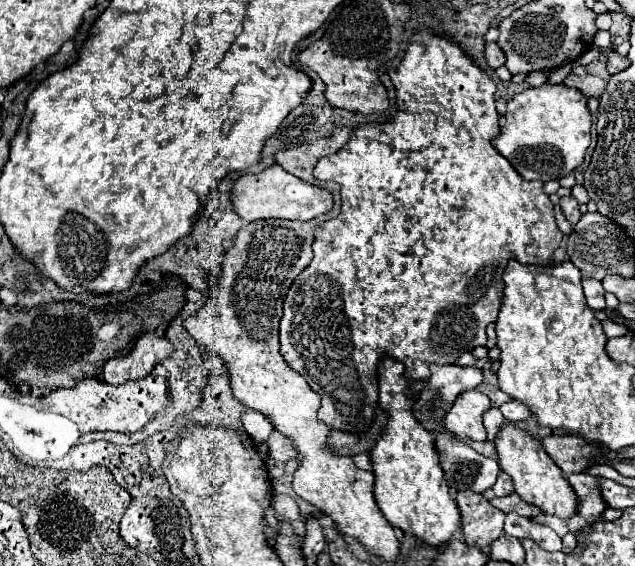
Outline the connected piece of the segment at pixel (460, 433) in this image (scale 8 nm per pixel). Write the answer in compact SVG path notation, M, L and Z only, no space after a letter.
M472 389L458 395L450 413L444 417L444 427L458 439L472 439L472 441L486 441L486 429L482 425L482 413L490 409L490 399Z

